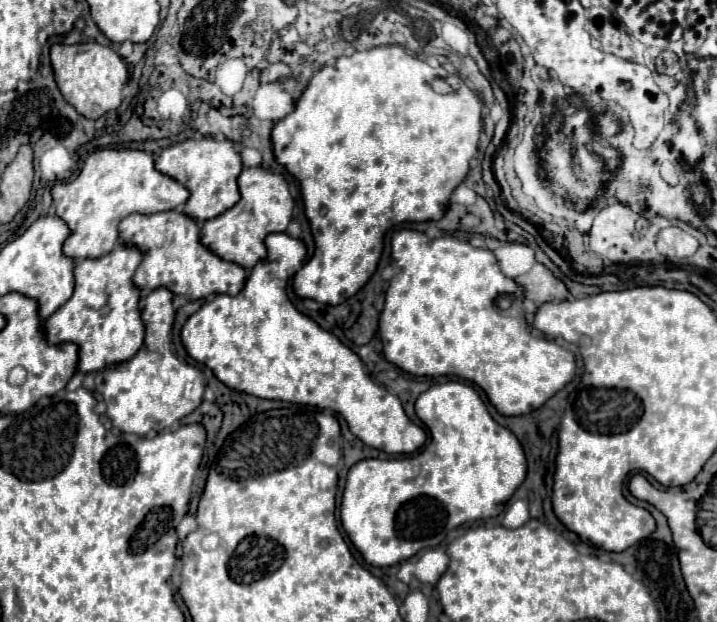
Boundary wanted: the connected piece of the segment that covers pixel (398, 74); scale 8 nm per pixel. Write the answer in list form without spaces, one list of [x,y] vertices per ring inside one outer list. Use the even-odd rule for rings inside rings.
[[[399,45],[375,47],[371,51],[357,51],[355,55],[339,57],[335,65],[329,65],[329,67],[323,67],[321,71],[317,71],[313,75],[313,79],[309,81],[309,85],[305,87],[299,101],[295,103],[295,111],[291,115],[287,115],[285,119],[281,119],[279,123],[275,123],[273,133],[271,133],[275,157],[281,165],[285,165],[301,181],[305,215],[309,217],[311,233],[315,237],[315,255],[293,277],[293,289],[299,297],[309,297],[309,299],[315,299],[315,301],[327,303],[327,305],[343,303],[343,299],[349,299],[351,295],[355,295],[375,273],[377,263],[383,253],[383,237],[393,225],[399,225],[405,221],[415,221],[415,223],[417,221],[433,221],[433,219],[441,219],[445,215],[451,193],[467,177],[469,163],[477,153],[477,143],[479,143],[479,135],[481,135],[483,101],[469,87],[457,87],[457,91],[451,95],[441,95],[441,93],[433,91],[429,87],[429,83],[433,79],[437,79],[439,75],[441,75],[439,69],[431,67],[429,63],[425,63],[423,59],[419,59],[415,55],[409,55],[409,51],[405,51]]]

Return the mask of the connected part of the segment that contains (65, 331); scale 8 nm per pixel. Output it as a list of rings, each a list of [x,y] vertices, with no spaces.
[[[117,243],[115,249],[103,257],[77,261],[73,297],[45,321],[49,343],[71,341],[79,345],[77,371],[91,373],[111,363],[123,363],[123,359],[131,359],[143,345],[145,325],[139,313],[141,289],[133,285],[133,275],[141,261],[143,251],[125,243]]]

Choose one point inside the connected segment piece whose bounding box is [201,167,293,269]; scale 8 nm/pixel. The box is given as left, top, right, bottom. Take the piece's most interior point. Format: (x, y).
(238, 235)

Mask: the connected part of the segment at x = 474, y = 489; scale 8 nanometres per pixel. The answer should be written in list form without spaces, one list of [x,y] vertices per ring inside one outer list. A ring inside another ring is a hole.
[[[461,381],[433,385],[419,395],[415,411],[431,431],[431,443],[423,451],[400,459],[365,459],[355,463],[347,473],[341,523],[351,543],[373,567],[391,567],[407,561],[425,547],[437,547],[447,537],[447,531],[467,521],[497,517],[527,475],[521,443],[489,415],[481,395],[471,385]]]

